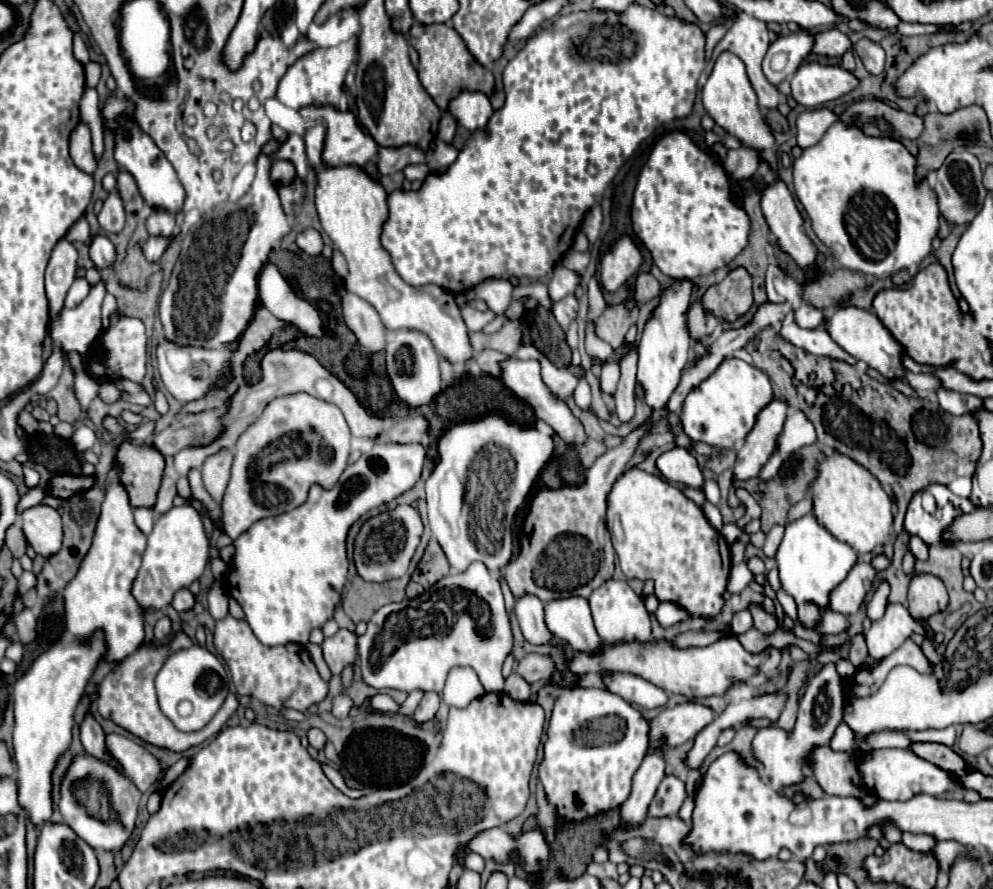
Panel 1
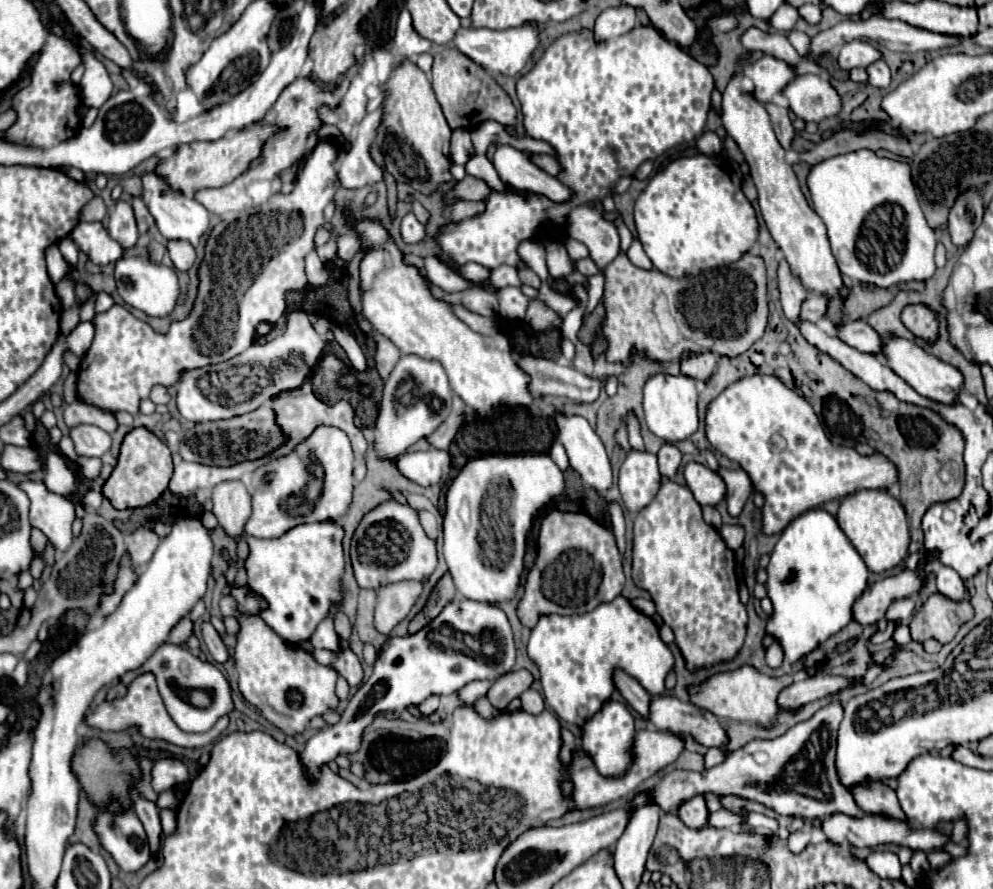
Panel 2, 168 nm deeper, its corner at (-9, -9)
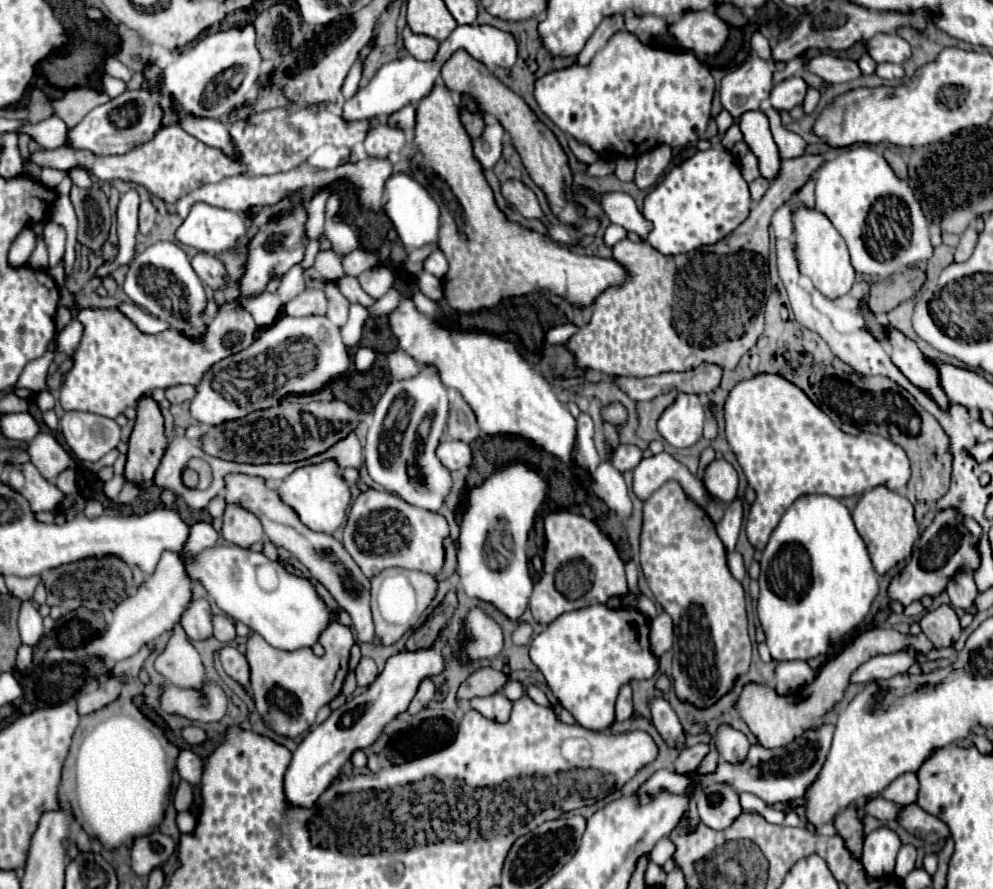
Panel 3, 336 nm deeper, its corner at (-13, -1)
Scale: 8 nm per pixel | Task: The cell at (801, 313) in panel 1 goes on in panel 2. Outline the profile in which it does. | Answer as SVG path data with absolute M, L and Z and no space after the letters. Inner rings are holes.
M865 320L843 322L839 326L839 338L843 342L847 342L849 346L853 346L861 352L867 352L867 354L881 356L881 352L883 352L883 338Z

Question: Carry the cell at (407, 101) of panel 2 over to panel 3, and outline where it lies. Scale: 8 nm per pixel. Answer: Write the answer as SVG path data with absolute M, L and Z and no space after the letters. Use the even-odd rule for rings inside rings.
M435 84L431 94L419 100L411 144L415 156L409 158L409 172L441 210L439 248L449 262L443 292L453 308L465 312L491 308L505 296L523 296L535 288L549 288L565 296L571 304L587 306L607 286L623 282L625 270L619 262L611 258L577 256L551 238L505 220L505 214L495 206L483 168L473 156L471 138L459 120L455 96L445 86Z

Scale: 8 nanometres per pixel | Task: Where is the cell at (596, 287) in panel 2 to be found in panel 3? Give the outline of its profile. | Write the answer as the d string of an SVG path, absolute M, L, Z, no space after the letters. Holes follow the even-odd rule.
M575 324L555 326L555 328L551 328L551 330L547 332L545 340L547 340L547 344L563 344L563 342L567 342L567 340L577 332L577 330L579 330L579 328L577 328Z

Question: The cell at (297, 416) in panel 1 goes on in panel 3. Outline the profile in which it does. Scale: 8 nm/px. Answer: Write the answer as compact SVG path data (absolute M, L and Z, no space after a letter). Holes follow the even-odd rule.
M323 460L317 464L307 464L297 468L293 474L281 480L277 488L279 498L297 512L299 520L313 532L333 534L347 520L347 510L351 506L353 494L347 480L339 472L337 460Z

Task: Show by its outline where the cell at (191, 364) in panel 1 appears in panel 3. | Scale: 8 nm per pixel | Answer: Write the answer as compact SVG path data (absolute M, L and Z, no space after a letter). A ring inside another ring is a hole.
M281 316L267 326L249 348L223 358L217 362L217 368L205 372L191 400L191 416L209 426L235 420L255 410L271 408L287 394L317 392L333 378L345 374L347 366L349 354L341 340L341 330L333 326L327 316Z

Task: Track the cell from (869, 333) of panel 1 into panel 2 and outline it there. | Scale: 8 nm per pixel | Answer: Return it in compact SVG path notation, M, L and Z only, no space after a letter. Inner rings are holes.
M887 338L885 346L883 346L883 354L887 358L889 368L895 374L899 374L921 396L931 398L931 400L941 402L941 404L949 404L949 406L959 402L959 394L963 392L963 374L957 368L941 362L939 358L935 358L933 354L925 352L915 342L905 340L905 338Z

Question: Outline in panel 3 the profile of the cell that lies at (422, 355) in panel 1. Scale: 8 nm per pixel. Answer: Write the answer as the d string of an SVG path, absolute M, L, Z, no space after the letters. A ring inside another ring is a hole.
M421 364L421 370L417 376L407 378L407 380L391 380L385 394L379 398L379 402L373 410L373 424L369 426L369 432L367 432L365 466L371 474L371 478L375 482L379 482L381 486L385 486L387 490L399 494L405 502L411 502L413 506L419 506L425 510L437 510L443 504L443 500L451 488L449 470L445 470L441 466L441 462L435 458L435 448L443 434L445 422L447 422L447 412L449 412L449 388L441 382L439 370L435 366ZM425 416L431 416L431 428L429 428L429 436L419 442L417 428ZM409 470L413 470L415 476L411 476Z

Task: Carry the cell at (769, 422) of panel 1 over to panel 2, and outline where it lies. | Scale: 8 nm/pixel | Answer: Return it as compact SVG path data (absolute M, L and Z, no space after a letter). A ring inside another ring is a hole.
M719 466L719 476L727 484L727 510L731 516L739 516L747 496L753 492L753 484L743 470L727 470Z

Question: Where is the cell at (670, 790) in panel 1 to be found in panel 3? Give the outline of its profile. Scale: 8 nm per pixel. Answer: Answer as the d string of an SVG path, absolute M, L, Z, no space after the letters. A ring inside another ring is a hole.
M711 784L697 794L697 810L705 826L723 830L741 814L741 804L737 792L729 786Z

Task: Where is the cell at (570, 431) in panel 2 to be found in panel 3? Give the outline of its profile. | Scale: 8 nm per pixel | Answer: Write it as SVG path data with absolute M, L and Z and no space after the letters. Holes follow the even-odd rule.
M601 462L595 472L593 472L593 490L595 494L619 516L625 518L631 514L631 498L627 484L623 480L623 474L611 464L611 462Z

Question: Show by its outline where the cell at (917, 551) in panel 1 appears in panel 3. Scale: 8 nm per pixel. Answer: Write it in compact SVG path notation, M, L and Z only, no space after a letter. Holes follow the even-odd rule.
M967 568L959 570L947 584L947 594L951 598L951 606L953 608L971 608L973 600L977 596L977 586L975 580L971 576L971 572L967 572Z

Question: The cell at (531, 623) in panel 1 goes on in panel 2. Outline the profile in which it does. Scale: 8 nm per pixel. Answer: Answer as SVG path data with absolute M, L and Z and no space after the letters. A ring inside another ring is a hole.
M617 596L613 602L603 602L595 610L581 616L559 616L559 614L541 616L539 624L531 630L527 654L539 668L541 674L539 680L543 686L545 702L555 710L555 714L561 720L577 726L583 726L583 722L587 722L591 714L597 714L603 708L603 702L611 700L611 694L615 692L615 680L613 680L615 670L627 672L631 678L639 680L641 686L651 696L659 696L665 692L663 682L667 672L673 668L673 654L659 638L653 620L643 612L639 612L637 608L633 608L633 604L623 596Z

